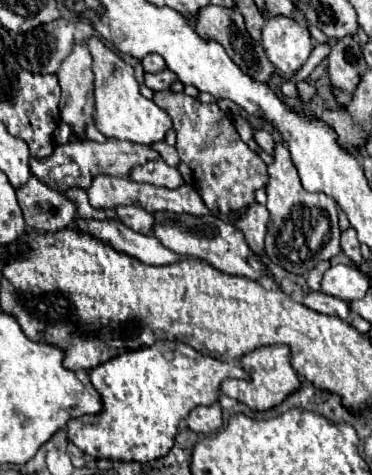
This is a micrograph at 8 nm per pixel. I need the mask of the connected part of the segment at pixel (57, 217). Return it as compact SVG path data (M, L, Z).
M32 175L26 185L16 189L16 197L30 229L40 229L46 233L52 229L64 229L74 221L76 207L58 189L40 185L40 181Z

